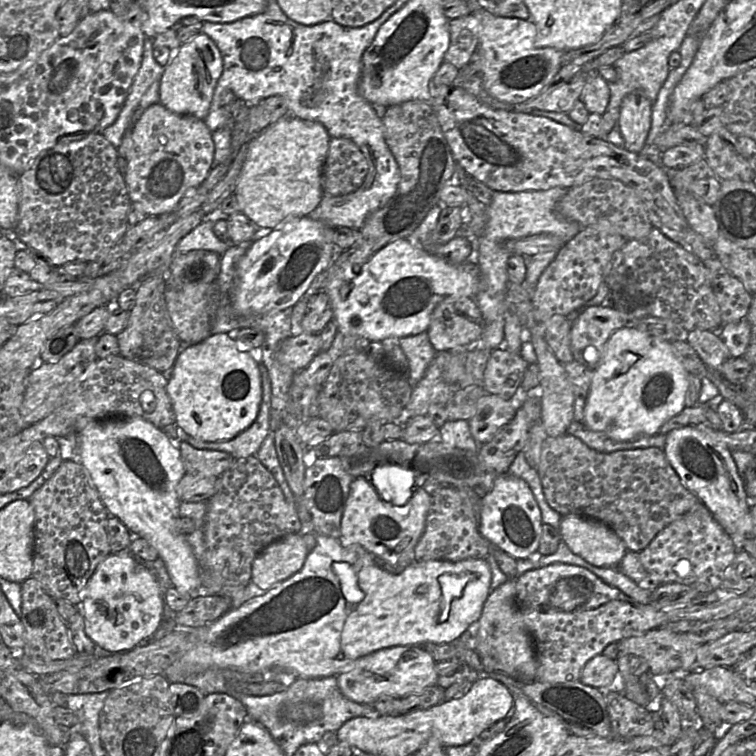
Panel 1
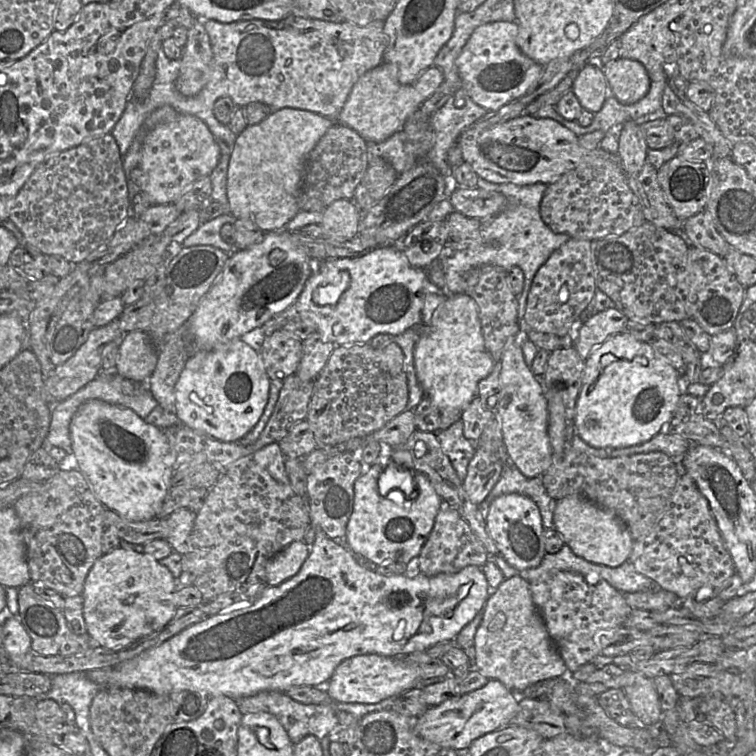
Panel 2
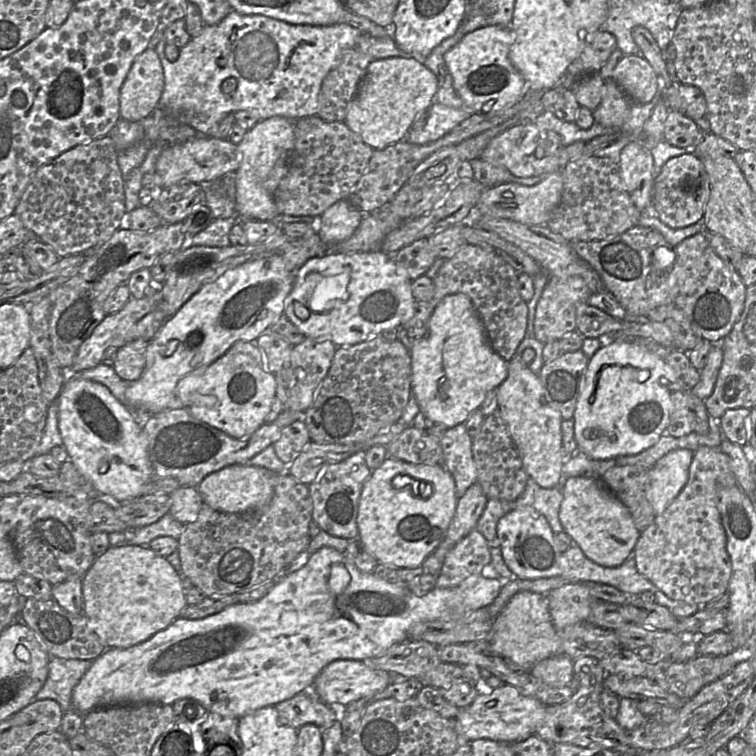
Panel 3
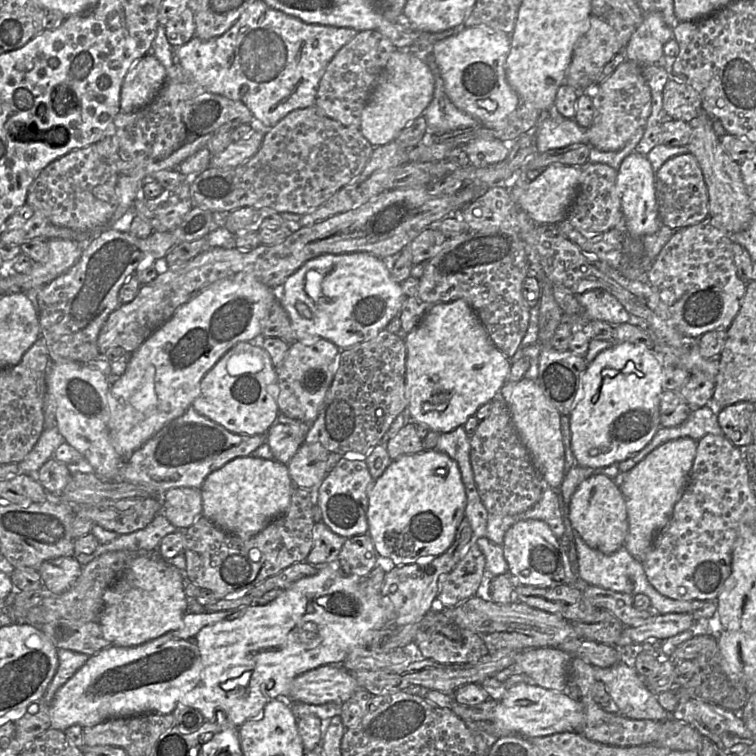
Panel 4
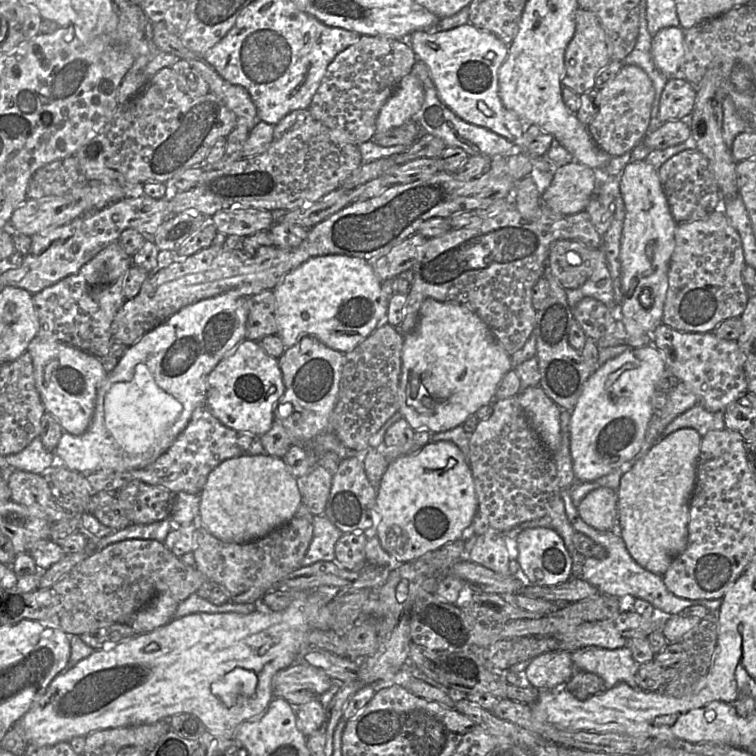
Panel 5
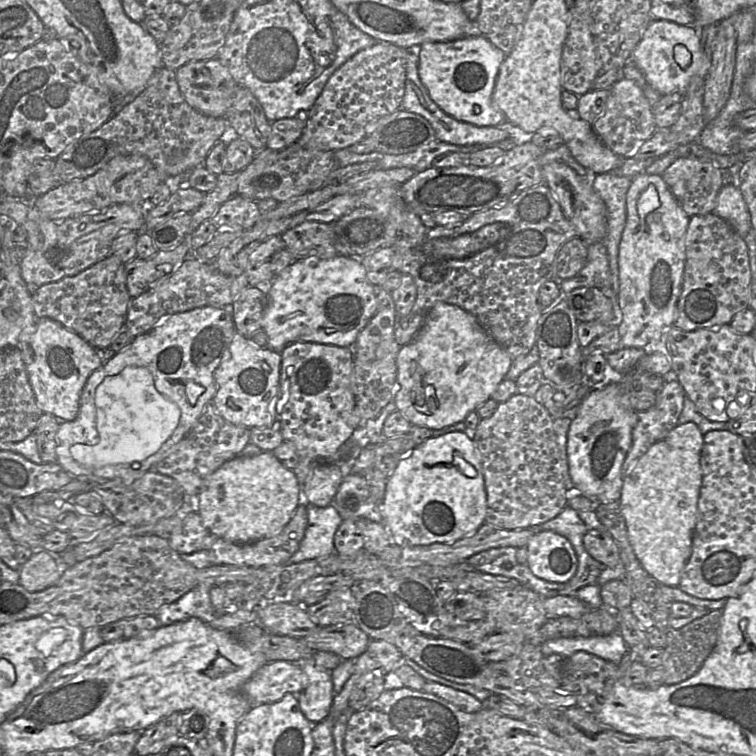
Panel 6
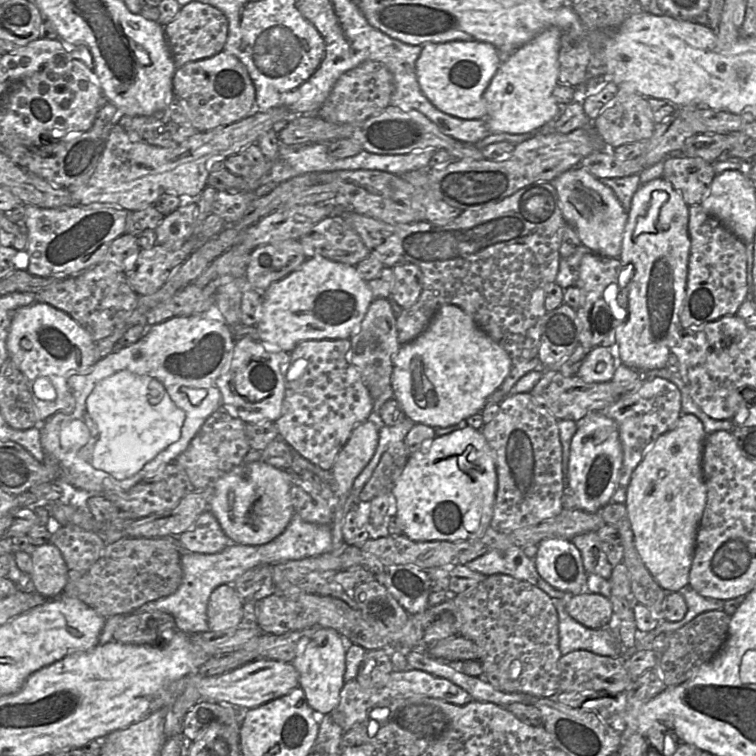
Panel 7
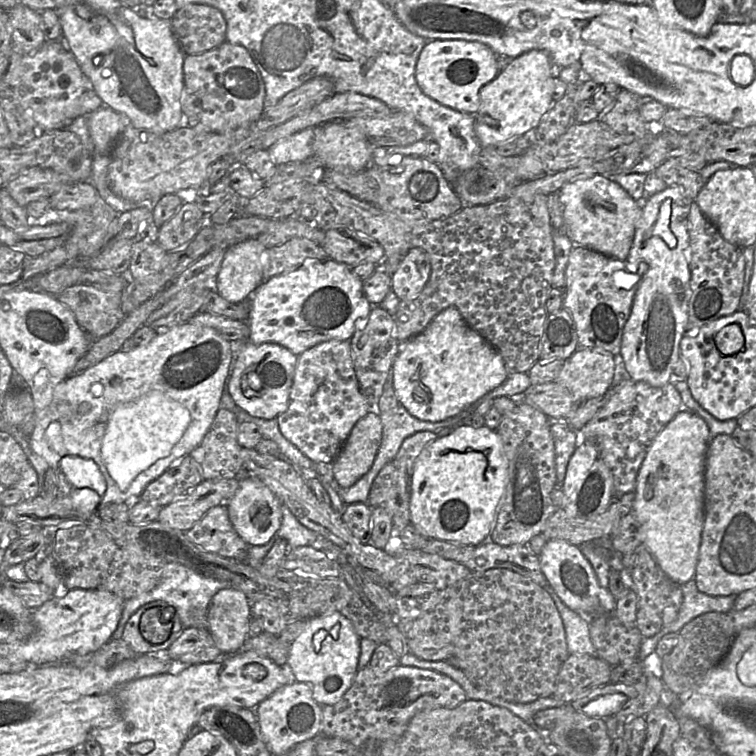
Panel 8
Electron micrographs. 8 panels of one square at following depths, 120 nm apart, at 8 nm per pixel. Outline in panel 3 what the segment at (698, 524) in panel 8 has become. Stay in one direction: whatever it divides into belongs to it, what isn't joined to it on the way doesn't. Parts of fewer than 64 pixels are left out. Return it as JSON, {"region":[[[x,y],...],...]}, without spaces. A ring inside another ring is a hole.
{"region":[[[677,449],[660,458],[649,470],[647,498],[655,514],[662,513],[685,486],[694,452]]]}

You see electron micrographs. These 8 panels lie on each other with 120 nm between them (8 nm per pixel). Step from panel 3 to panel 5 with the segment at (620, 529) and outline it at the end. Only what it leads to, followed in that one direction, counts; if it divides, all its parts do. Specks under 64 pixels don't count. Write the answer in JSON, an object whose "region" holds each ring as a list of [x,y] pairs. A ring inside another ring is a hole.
{"region":[[[609,487],[591,490],[577,506],[584,522],[601,531],[612,530],[620,535],[617,491]]]}

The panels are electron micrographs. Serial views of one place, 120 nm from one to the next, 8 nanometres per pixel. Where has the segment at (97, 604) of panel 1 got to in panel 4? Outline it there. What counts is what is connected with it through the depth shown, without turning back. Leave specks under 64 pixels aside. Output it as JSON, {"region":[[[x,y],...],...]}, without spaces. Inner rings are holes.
{"region":[[[156,552],[137,554],[103,595],[98,623],[105,639],[112,645],[135,647],[180,628],[188,612],[186,582],[184,573]]]}

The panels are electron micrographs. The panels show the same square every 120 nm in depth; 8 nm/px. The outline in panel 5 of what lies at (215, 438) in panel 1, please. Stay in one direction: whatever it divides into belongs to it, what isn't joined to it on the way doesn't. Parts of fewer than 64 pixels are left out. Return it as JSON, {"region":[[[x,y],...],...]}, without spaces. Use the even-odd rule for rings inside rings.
{"region":[[[244,339],[208,374],[205,404],[226,427],[259,439],[271,429],[274,403],[283,392],[284,382],[278,359],[268,355],[257,341]]]}

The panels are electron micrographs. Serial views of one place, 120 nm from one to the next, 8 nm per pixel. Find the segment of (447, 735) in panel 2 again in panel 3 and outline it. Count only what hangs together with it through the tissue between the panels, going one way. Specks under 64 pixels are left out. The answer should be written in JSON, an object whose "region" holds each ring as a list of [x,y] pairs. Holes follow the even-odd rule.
{"region":[[[504,683],[489,694],[478,694],[470,705],[460,708],[454,718],[455,729],[459,736],[470,742],[477,739],[506,743],[524,741],[536,734],[538,723],[545,716],[546,707],[536,698],[524,696],[515,686]]]}

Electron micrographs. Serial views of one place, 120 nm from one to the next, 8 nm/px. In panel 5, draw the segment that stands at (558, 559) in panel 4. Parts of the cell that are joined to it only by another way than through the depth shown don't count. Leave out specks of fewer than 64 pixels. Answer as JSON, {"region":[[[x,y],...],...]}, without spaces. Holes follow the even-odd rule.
{"region":[[[534,527],[523,529],[516,537],[517,558],[526,582],[550,586],[566,582],[571,574],[572,558],[563,539],[551,528]]]}

